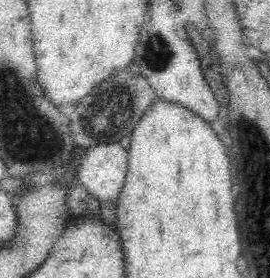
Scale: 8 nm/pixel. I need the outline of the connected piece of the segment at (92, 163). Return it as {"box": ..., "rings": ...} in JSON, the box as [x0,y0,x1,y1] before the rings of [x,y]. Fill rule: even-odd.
{"box":[77,144,128,206],"rings":[[[98,144],[88,149],[86,155],[82,158],[82,163],[78,167],[77,180],[78,184],[84,187],[89,196],[98,200],[101,205],[112,203],[118,206],[120,202],[121,190],[125,185],[126,175],[128,172],[128,151],[120,144]]]}

